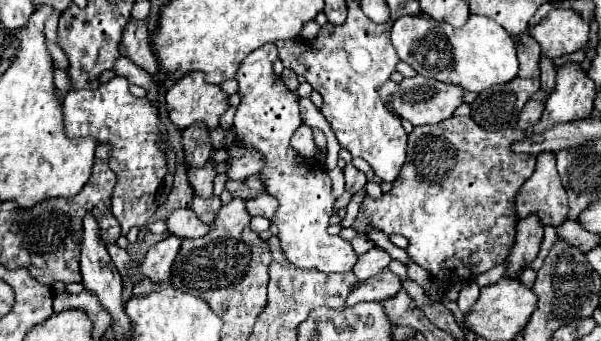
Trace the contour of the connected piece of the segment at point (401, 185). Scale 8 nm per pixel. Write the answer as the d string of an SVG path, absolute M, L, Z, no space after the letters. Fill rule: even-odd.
M450 117L438 125L414 127L408 135L406 163L402 165L398 179L394 179L392 189L372 205L370 195L366 195L352 227L358 233L380 229L386 235L404 235L408 239L406 251L410 259L444 283L468 281L486 273L488 269L504 263L514 245L518 223L514 197L536 167L536 155L516 155L510 149L514 141L524 137L526 133L522 129L484 131L470 117Z

